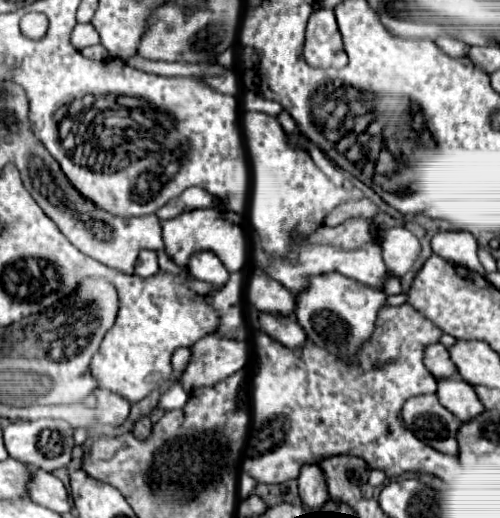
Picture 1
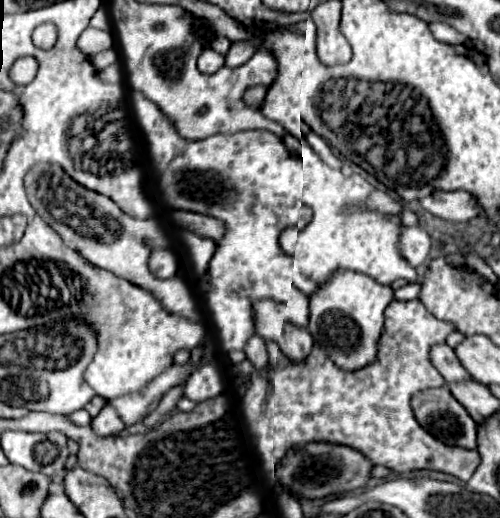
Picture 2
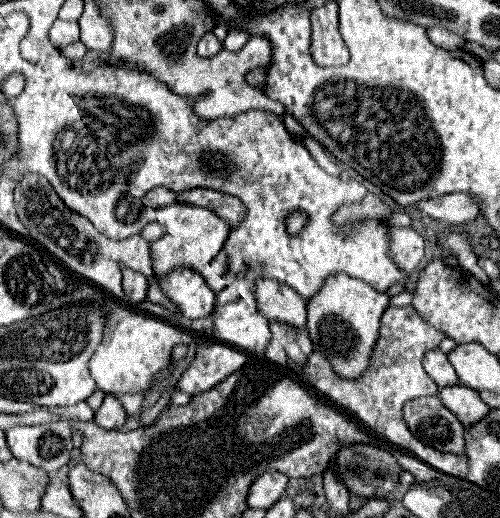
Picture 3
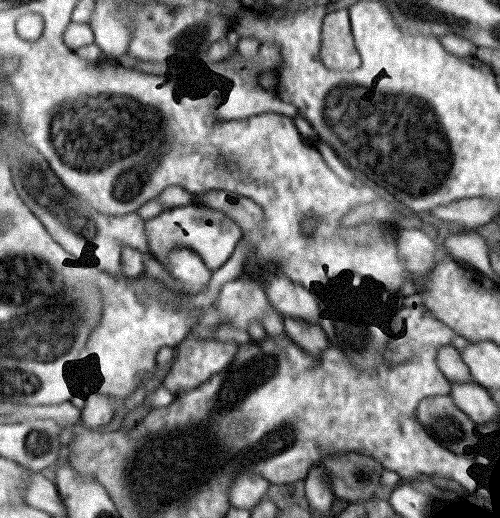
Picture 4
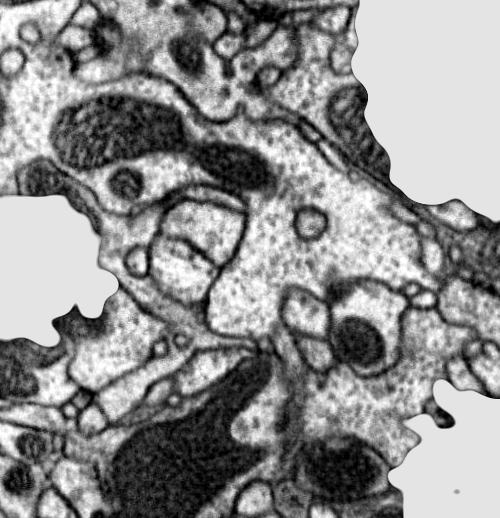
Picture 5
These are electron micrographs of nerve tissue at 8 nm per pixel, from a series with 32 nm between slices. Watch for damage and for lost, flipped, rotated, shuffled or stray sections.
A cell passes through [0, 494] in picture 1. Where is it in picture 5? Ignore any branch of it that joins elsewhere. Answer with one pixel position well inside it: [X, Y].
[19, 487]

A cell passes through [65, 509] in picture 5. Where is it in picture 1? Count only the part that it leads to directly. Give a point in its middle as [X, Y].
[47, 491]

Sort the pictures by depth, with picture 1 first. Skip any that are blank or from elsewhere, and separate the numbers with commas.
1, 4, 3, 2, 5

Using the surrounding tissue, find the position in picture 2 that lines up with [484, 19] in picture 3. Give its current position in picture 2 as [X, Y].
[489, 17]

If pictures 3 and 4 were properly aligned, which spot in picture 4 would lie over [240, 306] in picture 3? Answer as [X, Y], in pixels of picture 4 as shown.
[238, 284]

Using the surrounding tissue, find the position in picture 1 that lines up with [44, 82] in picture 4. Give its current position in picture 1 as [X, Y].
[48, 82]

